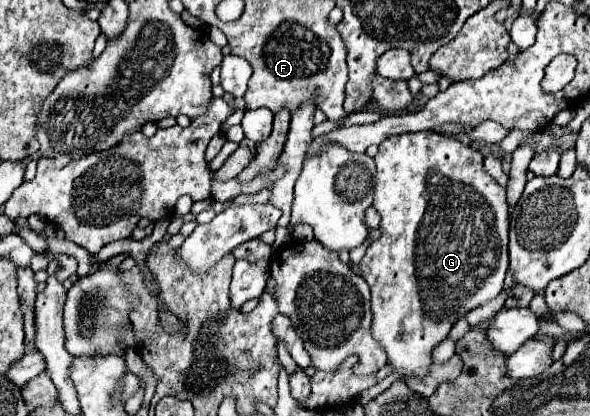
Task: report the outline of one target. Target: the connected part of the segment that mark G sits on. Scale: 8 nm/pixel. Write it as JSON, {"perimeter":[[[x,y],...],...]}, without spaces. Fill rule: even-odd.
{"perimeter":[[[409,132],[409,134],[399,134],[399,136],[391,136],[387,140],[381,142],[379,152],[375,156],[375,164],[377,164],[377,174],[375,174],[375,198],[373,198],[373,208],[379,212],[381,216],[381,238],[375,240],[369,248],[367,254],[361,258],[359,268],[361,268],[361,276],[365,278],[365,282],[371,288],[371,312],[373,312],[373,322],[371,322],[371,334],[375,336],[375,340],[381,344],[381,348],[387,354],[387,364],[393,366],[391,372],[399,374],[399,380],[405,380],[409,376],[415,378],[425,378],[431,364],[433,364],[433,348],[443,342],[453,324],[467,316],[467,312],[471,312],[473,308],[493,300],[501,290],[503,290],[503,280],[509,268],[509,256],[507,256],[507,230],[509,230],[509,206],[507,206],[507,196],[505,196],[505,188],[499,186],[485,170],[483,170],[483,154],[463,142],[459,142],[455,136],[445,136],[439,132]]]}

